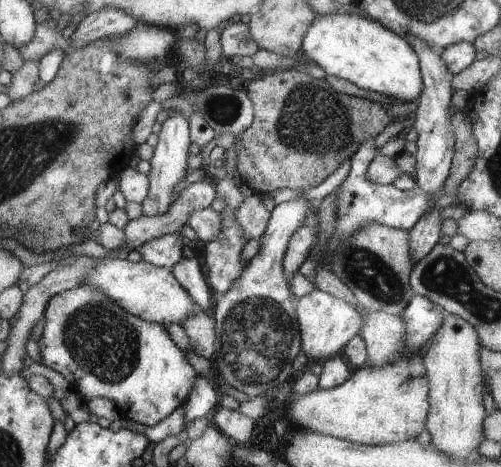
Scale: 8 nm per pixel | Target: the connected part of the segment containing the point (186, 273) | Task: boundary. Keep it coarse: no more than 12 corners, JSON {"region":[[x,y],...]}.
{"region":[[196,257],[173,274],[200,309],[212,311],[213,291]]}

